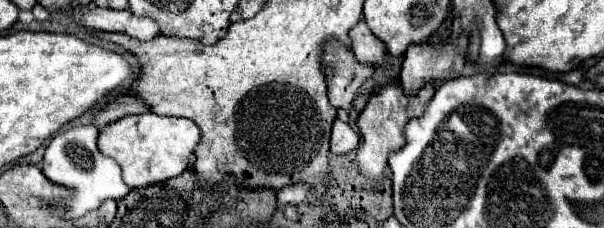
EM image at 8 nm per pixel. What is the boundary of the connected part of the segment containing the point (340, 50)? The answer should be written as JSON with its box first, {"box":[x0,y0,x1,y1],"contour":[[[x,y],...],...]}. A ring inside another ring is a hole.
{"box":[323,44,373,110],"contour":[[[341,44],[325,46],[323,68],[327,76],[329,102],[335,108],[351,110],[361,86],[373,76],[373,66],[361,66],[349,48]]]}

